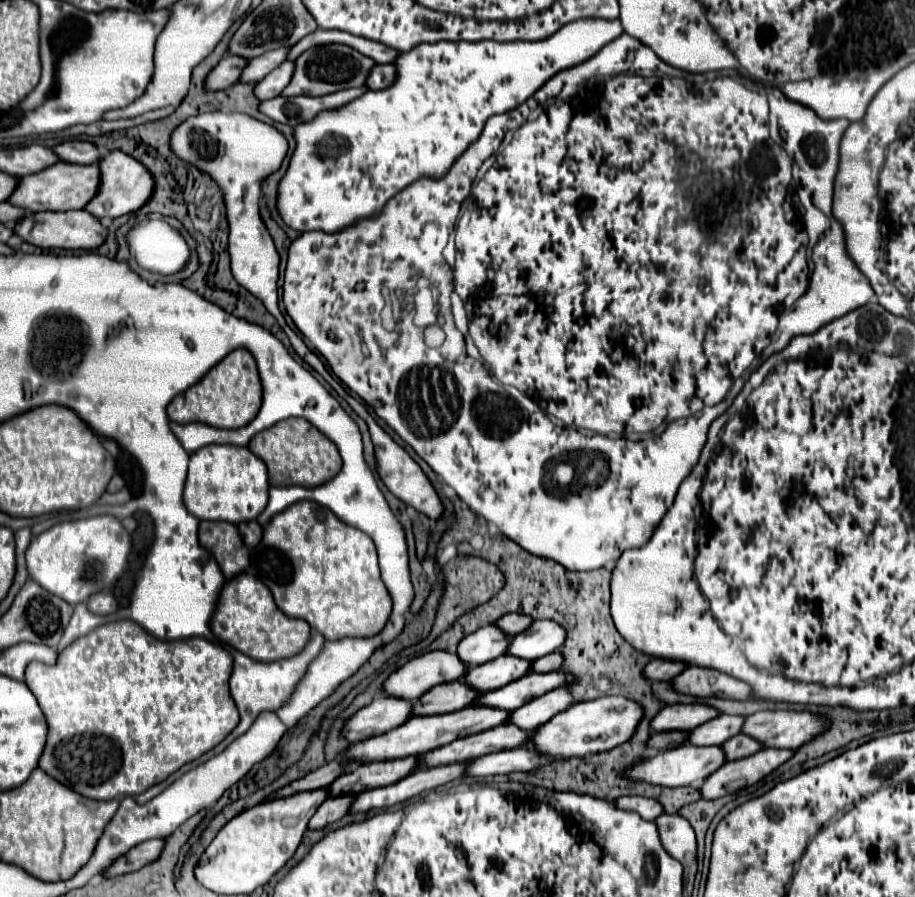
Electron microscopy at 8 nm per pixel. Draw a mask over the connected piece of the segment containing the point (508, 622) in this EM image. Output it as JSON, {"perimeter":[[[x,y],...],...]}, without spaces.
{"perimeter":[[[506,614],[502,620],[496,622],[496,626],[502,626],[504,632],[510,632],[510,636],[516,636],[520,632],[524,632],[534,620],[526,614]]]}

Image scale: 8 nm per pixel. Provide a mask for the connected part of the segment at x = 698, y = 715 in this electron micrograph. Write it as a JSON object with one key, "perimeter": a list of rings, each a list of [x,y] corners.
{"perimeter":[[[674,704],[660,710],[660,714],[652,720],[652,730],[654,732],[666,732],[666,730],[690,732],[696,726],[716,716],[718,716],[718,710],[706,704]]]}

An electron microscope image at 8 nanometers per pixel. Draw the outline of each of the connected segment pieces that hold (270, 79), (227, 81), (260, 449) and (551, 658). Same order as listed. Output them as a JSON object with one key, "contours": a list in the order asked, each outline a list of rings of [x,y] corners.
{"contours":[[[[286,60],[274,72],[270,72],[262,82],[258,82],[258,86],[254,90],[256,96],[260,100],[270,100],[270,98],[280,96],[282,90],[290,84],[292,74],[294,74],[294,62],[292,60]]],[[[228,54],[226,58],[222,58],[222,62],[212,70],[212,74],[208,74],[208,88],[210,90],[222,90],[222,88],[228,88],[228,86],[234,86],[238,80],[240,80],[240,74],[242,70],[246,68],[248,64],[248,58],[242,58],[242,56],[234,56],[234,54]]],[[[288,418],[274,424],[272,428],[256,434],[248,448],[268,466],[270,486],[316,488],[332,480],[342,468],[342,458],[336,444],[330,442],[304,418]]],[[[554,652],[554,654],[548,654],[548,656],[542,656],[538,660],[532,662],[532,672],[554,672],[554,670],[560,670],[564,658],[560,652]]]]}

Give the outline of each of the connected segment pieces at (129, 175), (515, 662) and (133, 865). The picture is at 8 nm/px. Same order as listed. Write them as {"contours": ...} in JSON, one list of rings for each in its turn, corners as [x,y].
{"contours":[[[[114,150],[108,156],[104,156],[100,160],[100,170],[102,170],[100,190],[94,196],[94,200],[86,206],[86,210],[96,218],[118,218],[118,216],[132,214],[140,210],[154,194],[154,186],[156,186],[154,176],[144,166],[140,166],[136,158],[130,158],[124,152]]],[[[500,656],[492,662],[480,664],[476,668],[470,668],[464,676],[464,682],[474,686],[478,692],[488,692],[502,688],[530,672],[530,660],[524,658],[512,658],[512,656]]],[[[148,840],[148,842],[142,842],[138,844],[136,848],[132,848],[126,856],[118,858],[118,862],[114,862],[110,866],[110,872],[108,872],[108,878],[110,876],[120,876],[124,872],[134,872],[134,870],[140,870],[142,866],[154,862],[164,850],[164,840]]]]}

